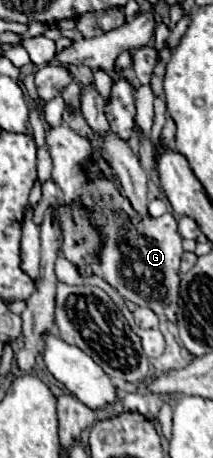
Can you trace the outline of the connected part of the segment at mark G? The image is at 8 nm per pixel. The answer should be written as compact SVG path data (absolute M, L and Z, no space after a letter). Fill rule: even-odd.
M45 124L45 148L53 160L53 180L65 194L65 202L81 202L93 214L93 222L101 228L105 236L105 246L99 256L99 266L105 280L117 288L117 292L137 304L147 306L155 314L165 314L175 320L177 296L179 296L179 260L183 256L181 236L177 232L177 220L173 214L163 214L161 218L143 220L131 204L121 196L111 180L89 180L85 174L85 162L91 158L93 150L85 138L73 132L69 126L49 126Z

